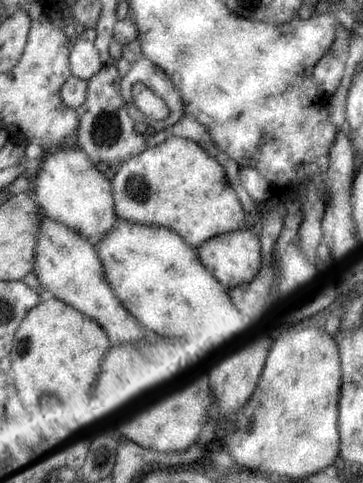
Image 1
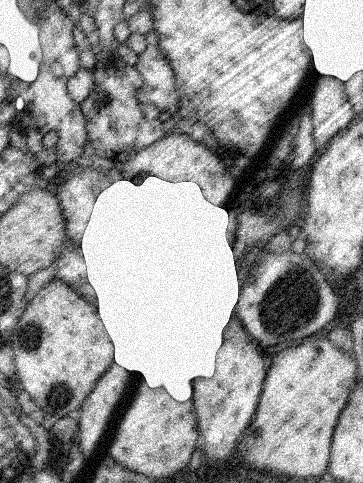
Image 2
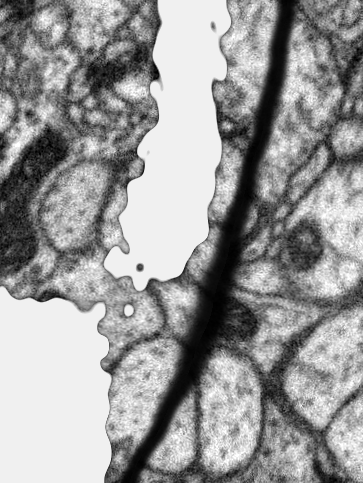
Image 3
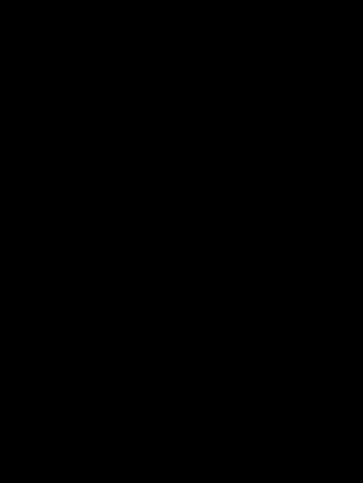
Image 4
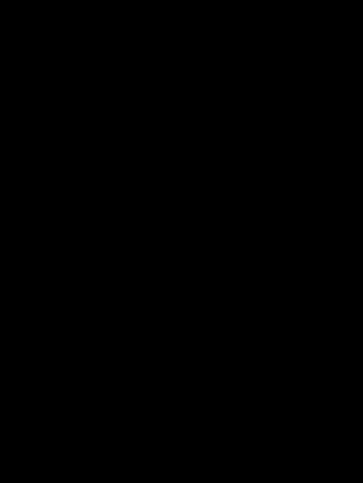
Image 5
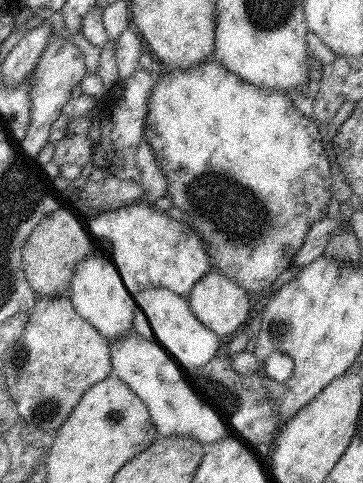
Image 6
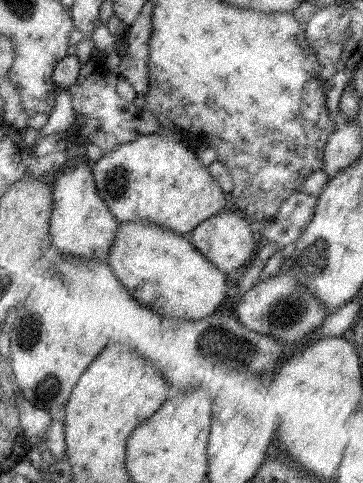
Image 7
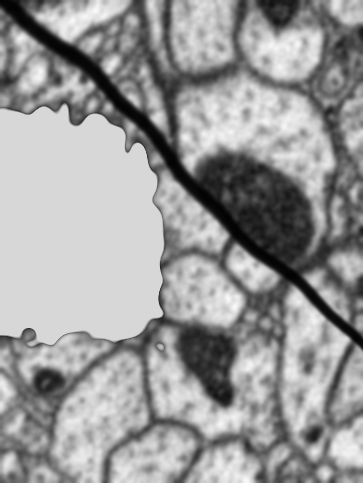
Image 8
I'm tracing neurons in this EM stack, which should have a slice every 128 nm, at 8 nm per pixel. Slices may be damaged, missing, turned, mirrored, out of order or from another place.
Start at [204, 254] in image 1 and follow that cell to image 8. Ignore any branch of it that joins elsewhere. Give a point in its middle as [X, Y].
[259, 270]

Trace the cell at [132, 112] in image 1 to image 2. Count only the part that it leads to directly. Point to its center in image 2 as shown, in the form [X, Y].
[159, 87]

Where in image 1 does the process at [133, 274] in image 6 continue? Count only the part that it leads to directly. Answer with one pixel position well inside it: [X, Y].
[176, 186]

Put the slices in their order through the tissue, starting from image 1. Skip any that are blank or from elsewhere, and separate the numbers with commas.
1, 2, 7, 3, 6, 8

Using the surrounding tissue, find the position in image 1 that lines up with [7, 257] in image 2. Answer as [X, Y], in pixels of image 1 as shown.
[3, 264]

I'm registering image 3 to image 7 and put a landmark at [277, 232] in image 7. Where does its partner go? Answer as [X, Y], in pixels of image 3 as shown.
[276, 200]

